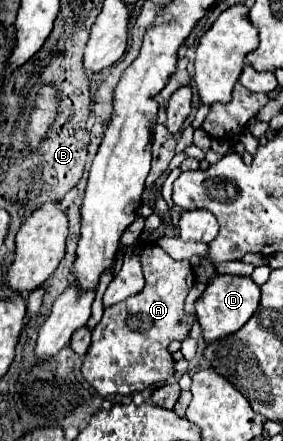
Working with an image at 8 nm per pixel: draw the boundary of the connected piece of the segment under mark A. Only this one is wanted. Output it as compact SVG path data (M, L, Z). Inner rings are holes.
M144 243L142 245L142 271L144 271L144 279L146 279L142 293L106 307L100 323L92 329L92 345L84 357L82 375L104 397L114 395L114 393L132 395L132 393L140 393L152 385L166 383L174 375L174 363L176 363L172 353L168 351L168 345L174 339L184 339L192 327L190 319L184 315L184 299L196 281L190 261L186 261L186 259L176 261L164 249L160 249L156 243Z

